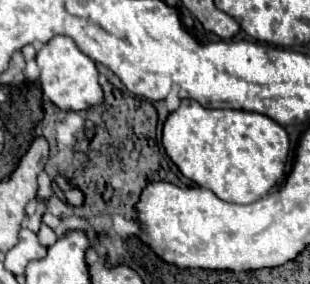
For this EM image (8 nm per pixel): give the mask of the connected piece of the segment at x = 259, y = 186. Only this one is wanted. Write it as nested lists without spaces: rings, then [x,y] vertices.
[[[182,100],[180,108],[168,116],[162,144],[186,178],[234,204],[256,202],[278,184],[290,152],[284,126],[272,118],[246,110],[208,110],[196,100]]]

